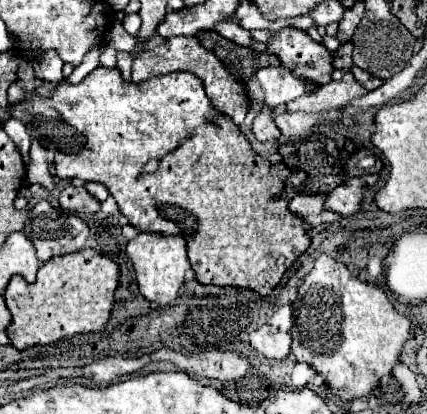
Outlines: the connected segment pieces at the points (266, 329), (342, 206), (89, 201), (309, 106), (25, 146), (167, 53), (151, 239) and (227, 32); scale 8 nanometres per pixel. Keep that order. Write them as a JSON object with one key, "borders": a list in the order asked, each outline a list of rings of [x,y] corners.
{"borders":[[[[264,324],[258,330],[250,332],[252,348],[256,348],[266,358],[280,360],[280,358],[288,356],[290,354],[290,342],[292,342],[292,338],[288,332],[282,332],[270,324]]],[[[364,174],[356,178],[346,178],[340,186],[336,186],[328,196],[326,196],[326,208],[330,212],[338,212],[342,216],[350,216],[360,210],[360,200],[366,192],[366,188],[374,186],[378,182],[376,174]]],[[[66,186],[60,194],[60,206],[70,212],[98,212],[100,202],[94,200],[84,186]]],[[[350,72],[342,76],[342,80],[332,80],[324,86],[314,88],[312,92],[306,92],[304,96],[292,100],[286,104],[288,110],[292,112],[306,112],[306,114],[320,114],[320,112],[330,112],[330,110],[342,110],[350,100],[362,98],[368,90],[362,88],[360,82],[354,80]]],[[[10,118],[10,120],[4,124],[4,130],[10,134],[10,138],[12,138],[14,144],[18,146],[20,154],[22,154],[22,156],[28,156],[28,154],[30,154],[30,136],[28,136],[24,124],[22,124],[20,120]]],[[[192,36],[168,38],[168,40],[164,40],[164,44],[156,46],[154,50],[140,52],[136,56],[134,64],[132,64],[132,80],[134,82],[142,82],[142,80],[152,78],[156,74],[160,76],[160,74],[170,74],[170,72],[176,72],[176,70],[186,70],[186,72],[192,72],[194,76],[198,76],[204,82],[206,94],[208,94],[210,102],[216,106],[216,110],[220,110],[222,114],[230,116],[236,124],[244,122],[244,116],[246,116],[248,106],[250,106],[250,100],[246,96],[246,88],[240,82],[236,82],[230,76],[230,72],[222,66],[222,62]]],[[[140,232],[134,240],[126,244],[126,256],[134,264],[136,280],[140,294],[148,300],[154,300],[162,306],[170,304],[184,282],[184,274],[190,268],[188,256],[186,256],[186,240],[182,236],[164,236],[158,232]]],[[[218,22],[218,24],[214,26],[214,30],[216,30],[220,36],[224,36],[224,38],[228,38],[228,40],[240,44],[240,46],[250,46],[250,42],[252,42],[250,32],[244,30],[242,26],[234,24],[234,22]]]]}

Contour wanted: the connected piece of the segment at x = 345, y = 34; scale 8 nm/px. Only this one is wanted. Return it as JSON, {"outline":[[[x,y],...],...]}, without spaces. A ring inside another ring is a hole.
{"outline":[[[356,2],[352,8],[346,8],[342,20],[338,22],[338,34],[336,34],[336,38],[340,42],[348,42],[352,38],[352,32],[358,26],[362,14],[364,14],[364,2]]]}

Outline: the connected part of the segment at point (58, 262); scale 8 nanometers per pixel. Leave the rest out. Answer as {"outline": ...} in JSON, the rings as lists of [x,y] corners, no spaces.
{"outline":[[[86,248],[64,256],[52,256],[40,266],[34,284],[28,284],[22,276],[12,276],[4,292],[12,314],[12,322],[6,328],[10,344],[24,350],[34,344],[52,344],[72,334],[102,330],[110,318],[116,286],[118,264]]]}

